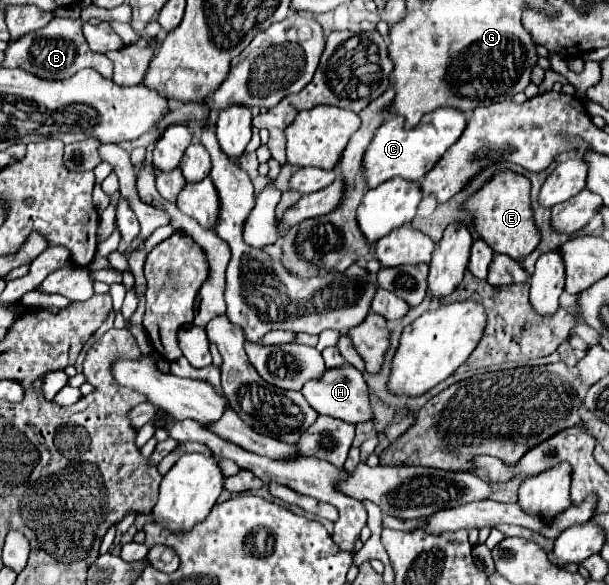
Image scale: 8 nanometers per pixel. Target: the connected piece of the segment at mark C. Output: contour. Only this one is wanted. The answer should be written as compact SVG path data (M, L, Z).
M448 107L424 115L422 121L410 131L404 129L404 119L400 119L398 115L388 117L388 121L376 131L364 155L366 185L372 189L392 177L402 177L406 181L420 181L434 167L434 163L446 153L446 149L460 139L464 129L466 129L466 115L462 111Z

